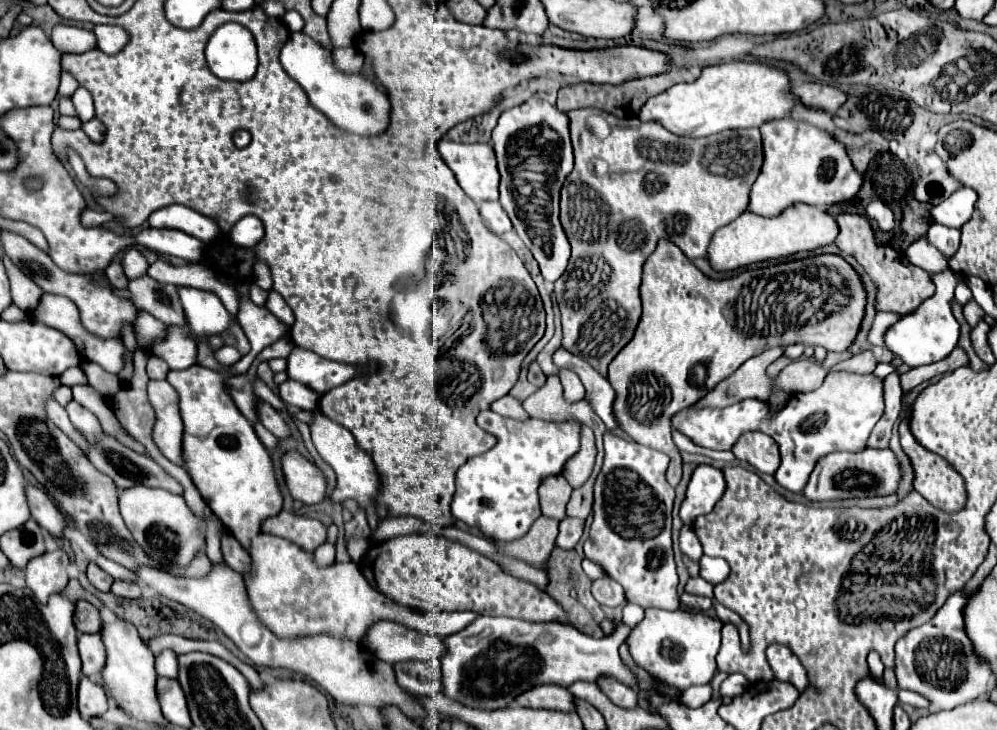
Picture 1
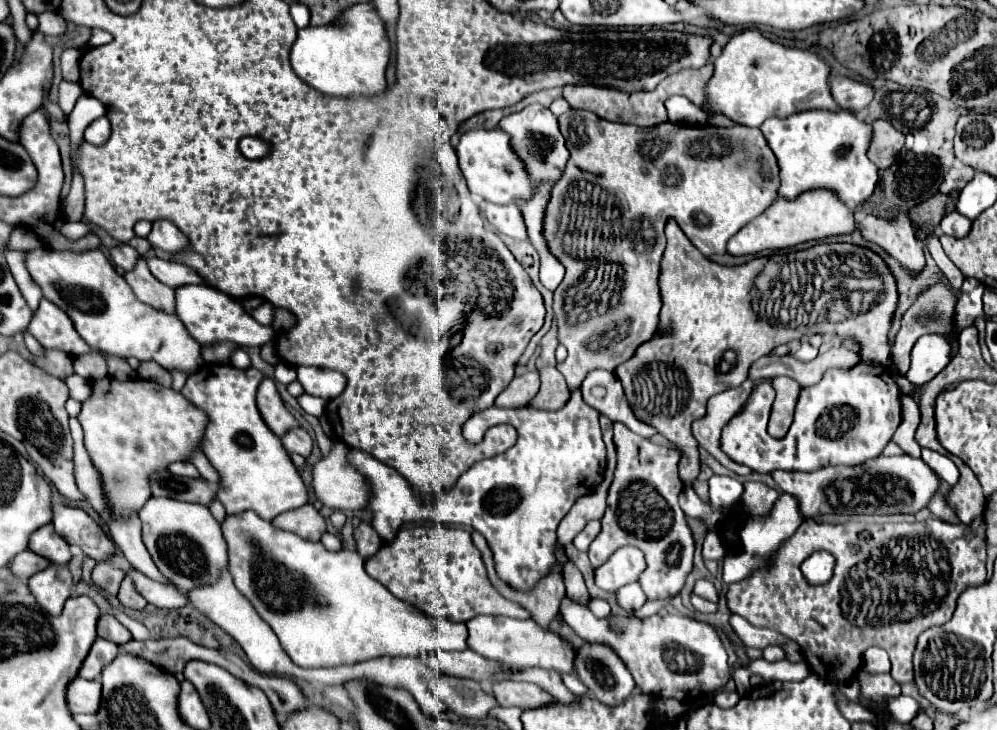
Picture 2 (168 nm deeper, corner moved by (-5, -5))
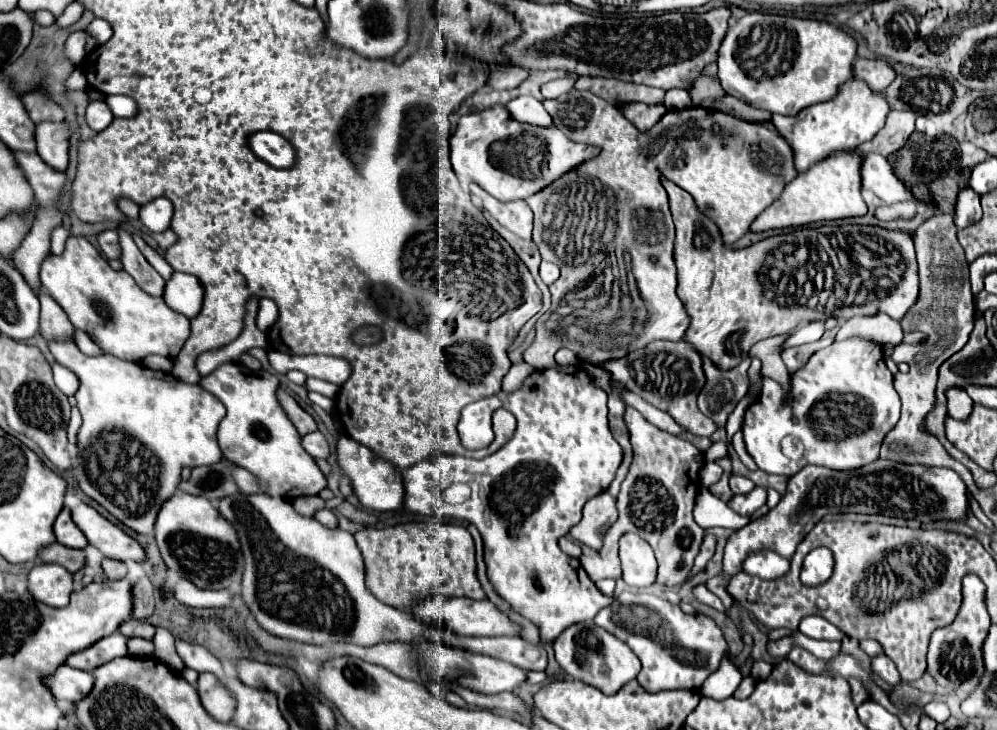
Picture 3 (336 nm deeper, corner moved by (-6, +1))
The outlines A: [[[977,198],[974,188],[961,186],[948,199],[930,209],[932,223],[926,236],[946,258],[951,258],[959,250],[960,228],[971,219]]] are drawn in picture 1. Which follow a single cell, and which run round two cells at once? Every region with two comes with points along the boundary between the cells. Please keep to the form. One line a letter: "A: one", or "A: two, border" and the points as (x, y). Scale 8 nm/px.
A: two, border (932, 222), (939, 222), (943, 225), (959, 229)

